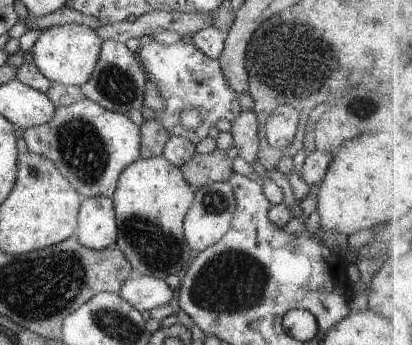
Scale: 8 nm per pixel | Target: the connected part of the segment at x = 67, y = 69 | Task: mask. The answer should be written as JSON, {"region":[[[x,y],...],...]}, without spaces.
{"region":[[[65,23],[44,30],[44,34],[38,38],[30,52],[33,63],[50,82],[82,86],[90,80],[101,51],[102,41],[96,31],[87,25]]]}

